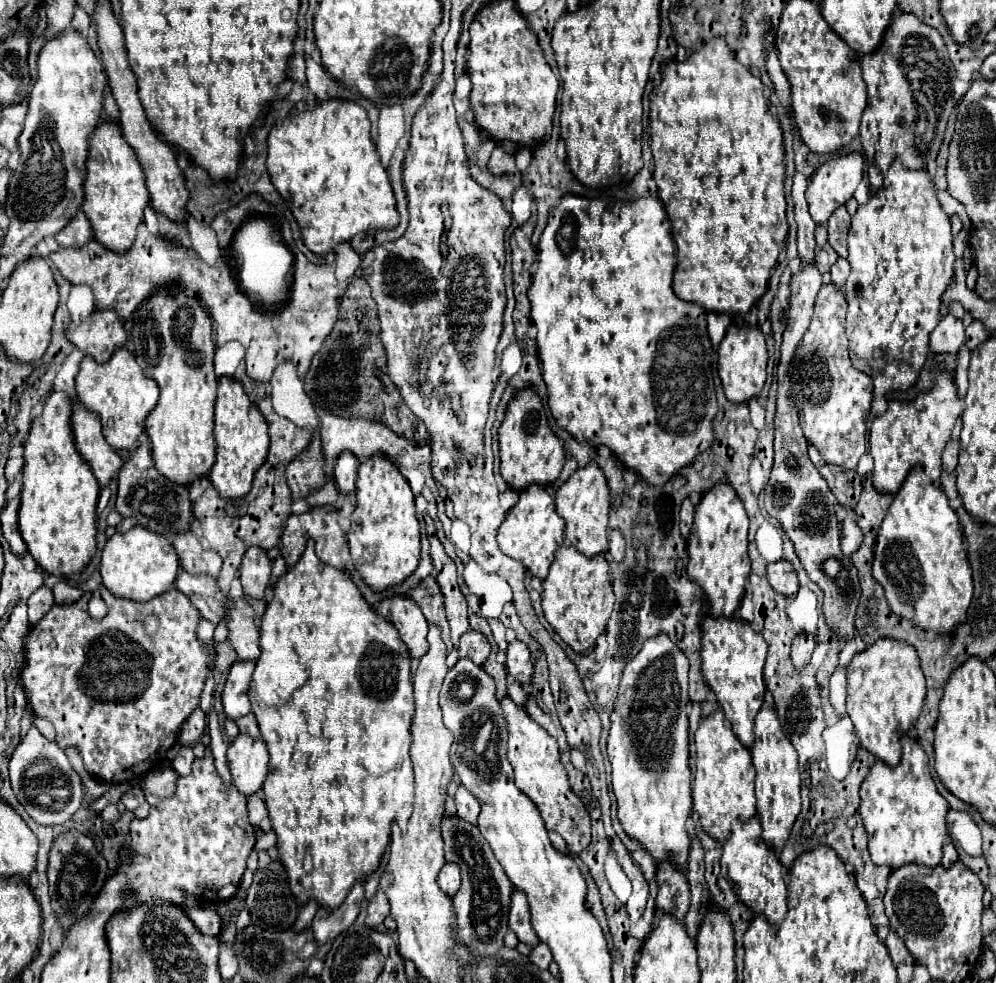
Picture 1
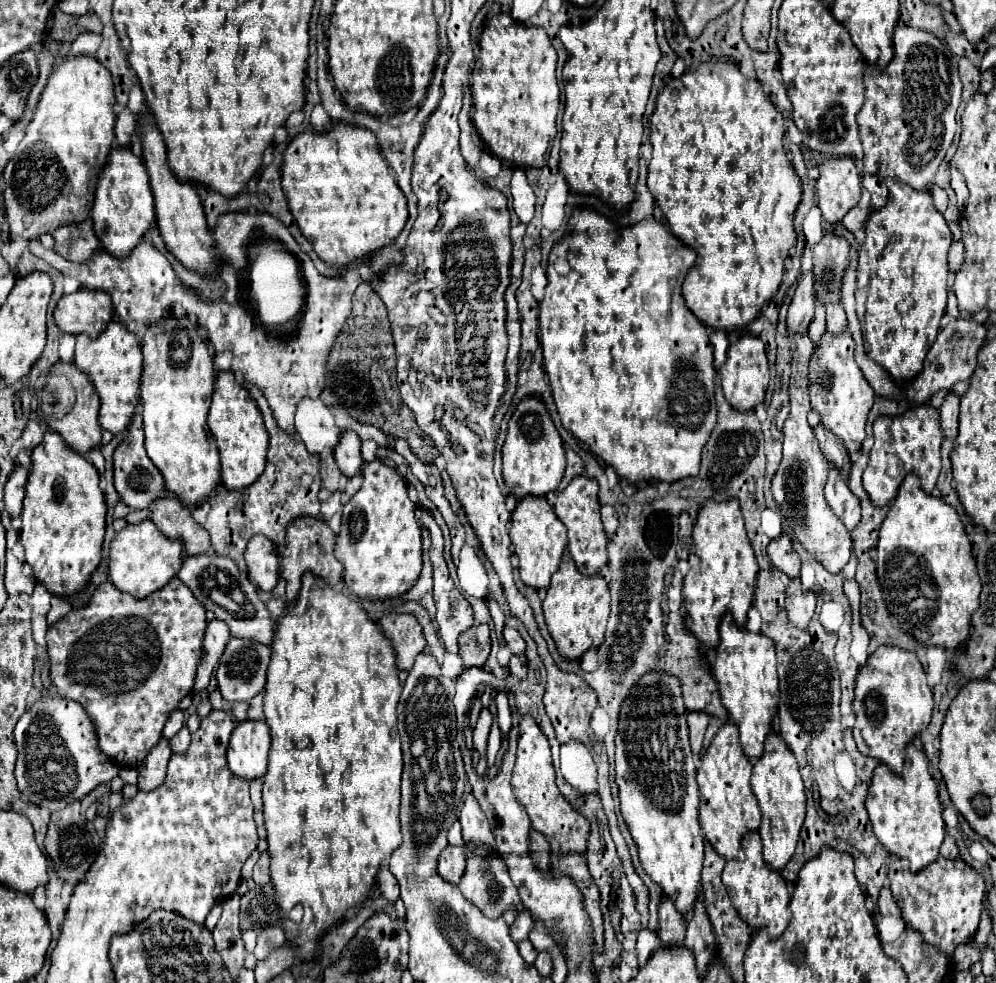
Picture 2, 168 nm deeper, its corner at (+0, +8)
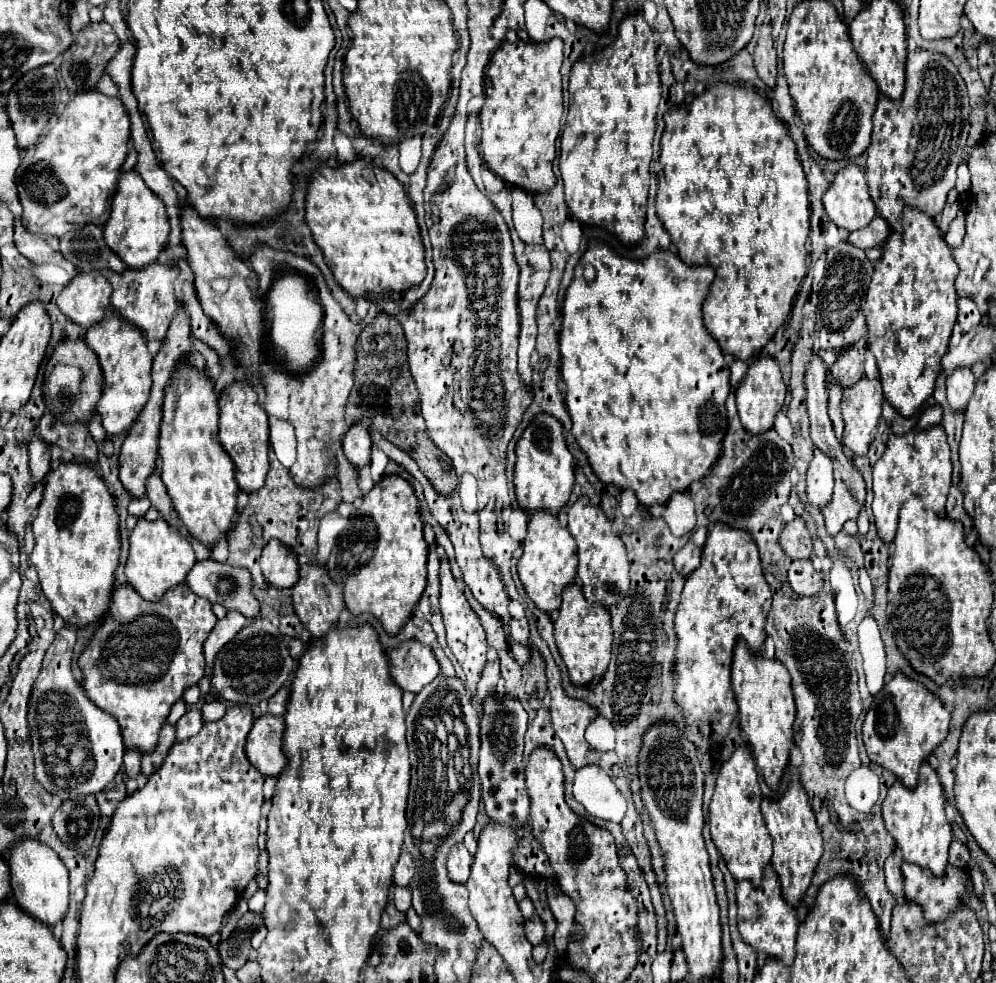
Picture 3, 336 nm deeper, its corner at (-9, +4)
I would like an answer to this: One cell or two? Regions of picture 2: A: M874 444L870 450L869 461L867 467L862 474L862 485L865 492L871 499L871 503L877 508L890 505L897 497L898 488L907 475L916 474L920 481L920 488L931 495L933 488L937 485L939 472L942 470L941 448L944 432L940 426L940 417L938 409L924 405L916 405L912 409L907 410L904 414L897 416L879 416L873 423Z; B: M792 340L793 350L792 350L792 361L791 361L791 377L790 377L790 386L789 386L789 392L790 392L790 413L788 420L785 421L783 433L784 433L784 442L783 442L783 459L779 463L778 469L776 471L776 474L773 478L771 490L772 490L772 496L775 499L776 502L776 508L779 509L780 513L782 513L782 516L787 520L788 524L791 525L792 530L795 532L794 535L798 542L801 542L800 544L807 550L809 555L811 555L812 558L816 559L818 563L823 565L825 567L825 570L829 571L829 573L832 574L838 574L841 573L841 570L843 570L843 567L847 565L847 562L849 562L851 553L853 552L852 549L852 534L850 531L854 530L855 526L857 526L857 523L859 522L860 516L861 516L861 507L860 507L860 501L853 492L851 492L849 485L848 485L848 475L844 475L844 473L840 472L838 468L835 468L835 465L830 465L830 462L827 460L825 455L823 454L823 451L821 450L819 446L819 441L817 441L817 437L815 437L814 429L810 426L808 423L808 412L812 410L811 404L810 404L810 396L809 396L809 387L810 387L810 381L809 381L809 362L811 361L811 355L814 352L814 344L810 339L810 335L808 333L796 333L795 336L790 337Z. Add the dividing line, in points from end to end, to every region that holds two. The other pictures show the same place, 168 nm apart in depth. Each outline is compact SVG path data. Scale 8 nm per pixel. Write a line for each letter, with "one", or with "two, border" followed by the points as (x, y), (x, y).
A: one
B: two, border (830, 465), (827, 469), (823, 497), (830, 509), (850, 530)

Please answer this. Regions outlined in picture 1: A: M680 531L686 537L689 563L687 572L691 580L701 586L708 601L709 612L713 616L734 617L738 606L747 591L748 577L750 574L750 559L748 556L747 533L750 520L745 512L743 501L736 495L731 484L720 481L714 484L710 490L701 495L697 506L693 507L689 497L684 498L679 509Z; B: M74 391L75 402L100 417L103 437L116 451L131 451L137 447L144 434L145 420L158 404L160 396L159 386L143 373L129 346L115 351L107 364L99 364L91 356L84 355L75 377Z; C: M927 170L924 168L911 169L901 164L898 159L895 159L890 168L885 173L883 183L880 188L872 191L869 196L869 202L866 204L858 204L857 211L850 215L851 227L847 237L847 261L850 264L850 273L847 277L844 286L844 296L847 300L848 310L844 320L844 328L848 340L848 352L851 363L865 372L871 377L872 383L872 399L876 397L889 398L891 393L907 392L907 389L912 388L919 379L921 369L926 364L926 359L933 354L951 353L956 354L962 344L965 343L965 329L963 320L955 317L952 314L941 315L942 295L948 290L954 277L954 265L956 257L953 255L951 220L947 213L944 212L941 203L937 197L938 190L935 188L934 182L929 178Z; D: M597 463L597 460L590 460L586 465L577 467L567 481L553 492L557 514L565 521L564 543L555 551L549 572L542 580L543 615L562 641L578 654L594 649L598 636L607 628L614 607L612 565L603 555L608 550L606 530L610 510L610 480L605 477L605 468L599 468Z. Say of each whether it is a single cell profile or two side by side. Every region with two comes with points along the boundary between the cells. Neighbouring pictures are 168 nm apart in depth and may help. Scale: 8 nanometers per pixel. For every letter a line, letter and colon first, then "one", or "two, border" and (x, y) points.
A: two, border (694, 507), (693, 520), (687, 537)
B: one
C: two, border (941, 315), (929, 335), (929, 352), (931, 354)
D: two, border (564, 543), (570, 543), (589, 556), (602, 553)

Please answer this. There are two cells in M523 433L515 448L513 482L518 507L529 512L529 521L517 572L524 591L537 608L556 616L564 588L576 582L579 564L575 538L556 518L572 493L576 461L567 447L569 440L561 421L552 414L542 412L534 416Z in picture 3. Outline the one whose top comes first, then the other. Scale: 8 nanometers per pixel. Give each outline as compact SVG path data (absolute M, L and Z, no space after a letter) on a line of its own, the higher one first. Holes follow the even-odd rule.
M546 412L534 416L516 444L514 487L518 507L527 512L547 510L558 514L567 504L575 481L575 457L569 452L561 421Z
M547 510L529 512L527 534L521 548L524 551L518 560L518 577L530 600L548 615L556 616L562 604L562 592L569 584L576 582L577 544L570 531L560 524L556 515Z

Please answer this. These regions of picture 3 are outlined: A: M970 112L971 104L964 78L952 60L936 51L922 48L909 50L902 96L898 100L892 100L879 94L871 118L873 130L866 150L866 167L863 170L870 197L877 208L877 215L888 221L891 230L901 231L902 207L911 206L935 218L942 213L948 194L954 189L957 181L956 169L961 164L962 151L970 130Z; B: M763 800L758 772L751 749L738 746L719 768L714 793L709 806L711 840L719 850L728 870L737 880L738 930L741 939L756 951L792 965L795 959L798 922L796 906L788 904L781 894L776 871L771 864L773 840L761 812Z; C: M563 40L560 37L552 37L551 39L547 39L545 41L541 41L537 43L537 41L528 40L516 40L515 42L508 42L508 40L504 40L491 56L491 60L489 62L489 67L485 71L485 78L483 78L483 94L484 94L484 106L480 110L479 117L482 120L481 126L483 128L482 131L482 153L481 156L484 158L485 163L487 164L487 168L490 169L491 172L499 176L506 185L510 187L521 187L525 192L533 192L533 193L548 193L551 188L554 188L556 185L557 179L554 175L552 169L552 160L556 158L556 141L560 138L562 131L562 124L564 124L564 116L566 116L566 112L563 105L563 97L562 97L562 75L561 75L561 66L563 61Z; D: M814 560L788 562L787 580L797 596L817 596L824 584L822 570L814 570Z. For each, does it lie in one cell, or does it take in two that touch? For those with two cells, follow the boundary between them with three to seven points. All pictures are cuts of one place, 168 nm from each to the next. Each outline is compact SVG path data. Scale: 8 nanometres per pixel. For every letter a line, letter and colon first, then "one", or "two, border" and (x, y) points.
A: one
B: two, border (770, 863), (763, 869), (759, 884), (755, 884), (747, 879), (737, 881)
C: one
D: one

